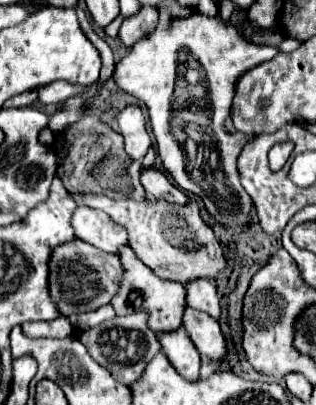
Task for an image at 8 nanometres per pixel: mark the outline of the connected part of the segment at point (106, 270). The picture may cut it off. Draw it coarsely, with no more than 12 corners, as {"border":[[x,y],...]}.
{"border":[[86,241],[50,259],[50,295],[66,317],[108,305],[124,267]]}

